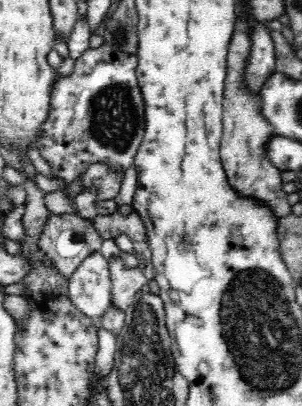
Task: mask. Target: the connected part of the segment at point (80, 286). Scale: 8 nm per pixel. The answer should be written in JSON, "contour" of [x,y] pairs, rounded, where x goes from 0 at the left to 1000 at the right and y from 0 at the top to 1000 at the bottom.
{"contour":[[[328,621],[305,623],[228,682],[238,746],[285,776],[321,810],[338,781],[371,756],[371,695],[361,643]]]}

